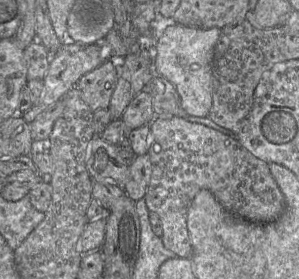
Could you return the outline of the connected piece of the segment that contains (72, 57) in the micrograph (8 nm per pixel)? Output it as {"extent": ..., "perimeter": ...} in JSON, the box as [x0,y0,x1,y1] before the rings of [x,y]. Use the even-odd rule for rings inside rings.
{"extent":[22,41,112,123],"perimeter":[[[72,41],[63,42],[59,50],[50,57],[48,71],[42,80],[43,89],[40,100],[23,113],[22,118],[27,123],[33,122],[46,108],[50,107],[59,99],[62,99],[70,89],[75,87],[82,76],[102,65],[111,56],[112,50],[108,44],[98,45],[93,43],[84,45]]]}

